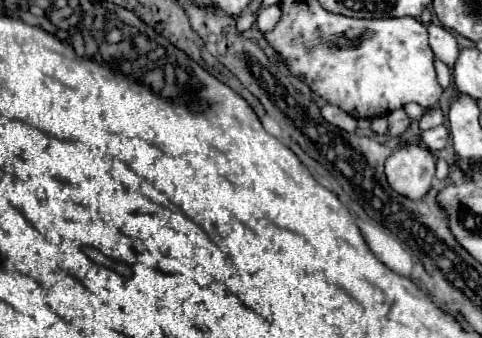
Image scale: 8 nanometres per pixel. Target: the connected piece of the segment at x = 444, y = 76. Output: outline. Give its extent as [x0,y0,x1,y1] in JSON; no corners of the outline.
[434,57,450,89]

